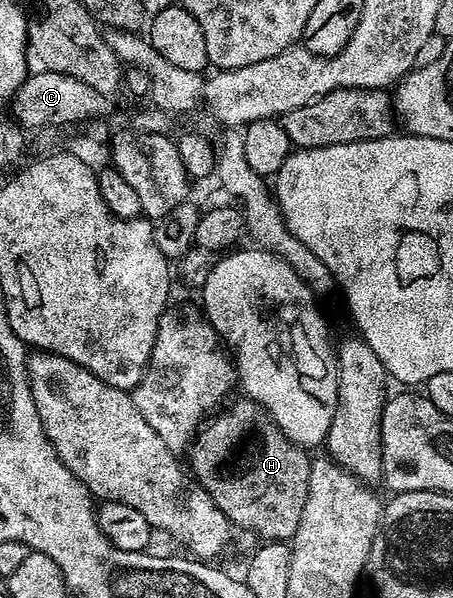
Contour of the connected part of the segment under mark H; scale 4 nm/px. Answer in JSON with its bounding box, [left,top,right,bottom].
[188,400,311,542]

